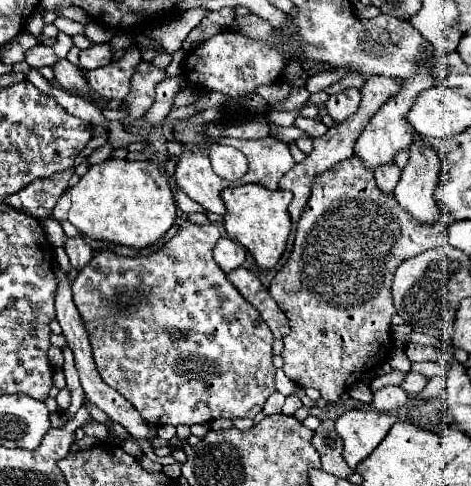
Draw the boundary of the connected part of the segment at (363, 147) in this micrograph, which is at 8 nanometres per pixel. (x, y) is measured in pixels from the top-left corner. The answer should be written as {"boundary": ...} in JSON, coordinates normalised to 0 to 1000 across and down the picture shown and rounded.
{"boundary":[[[890,128],[890,148],[873,160],[856,160],[847,165],[847,193],[839,193],[839,202],[826,202],[805,226],[800,235],[788,243],[788,251],[775,259],[775,267],[766,272],[766,280],[754,292],[754,321],[762,321],[779,346],[796,350],[800,342],[813,342],[822,333],[834,333],[843,309],[860,309],[873,296],[873,255],[864,251],[864,230],[873,226],[881,202],[890,198],[894,185],[907,185],[915,177],[924,177],[928,169],[907,152],[907,136],[898,128]]]}

